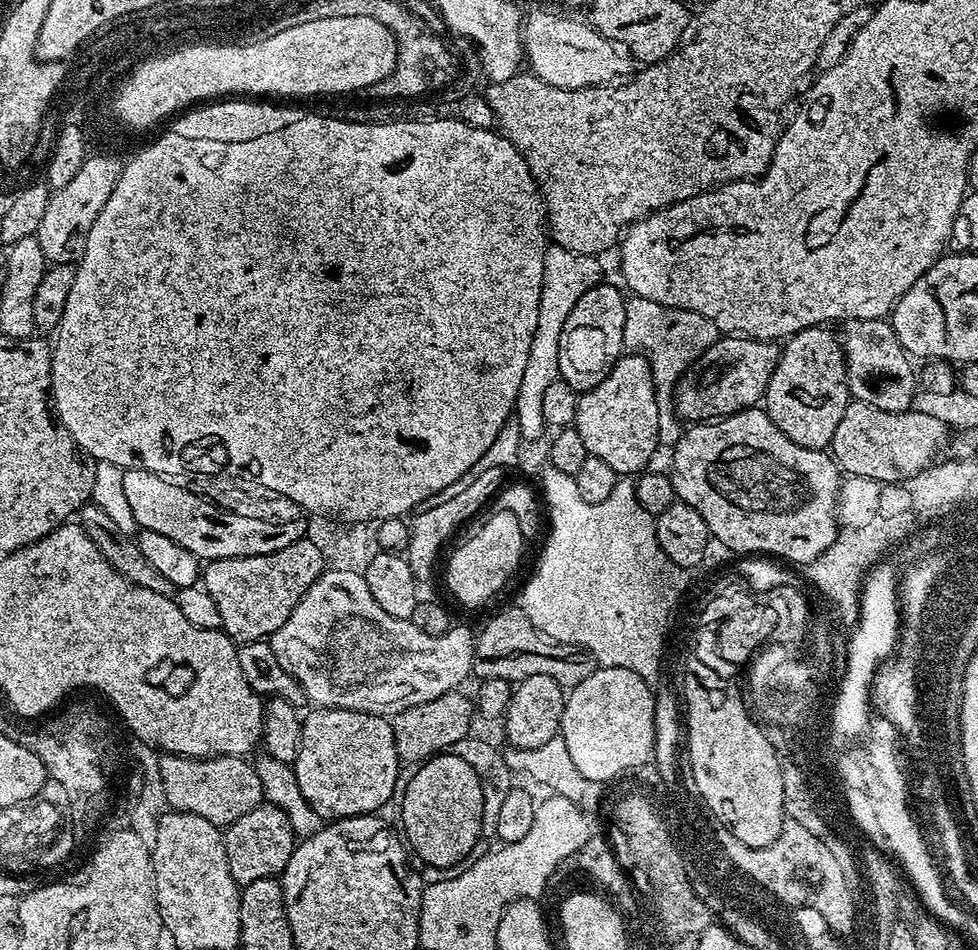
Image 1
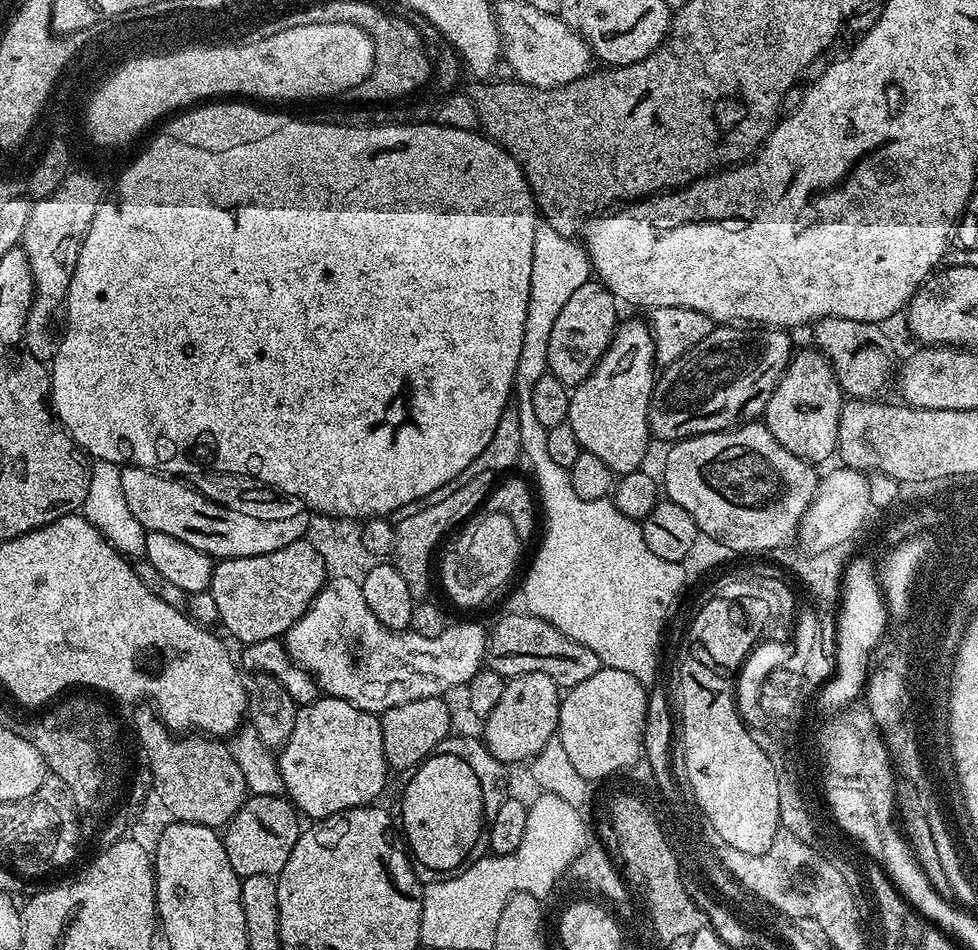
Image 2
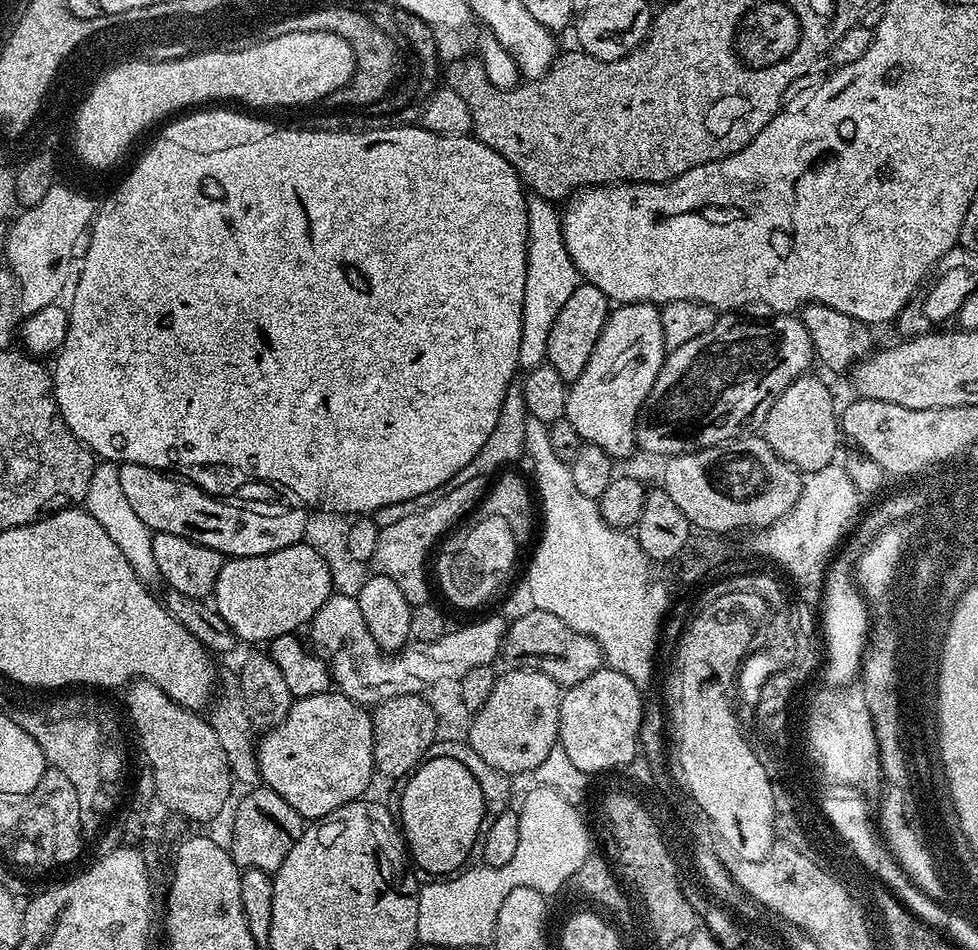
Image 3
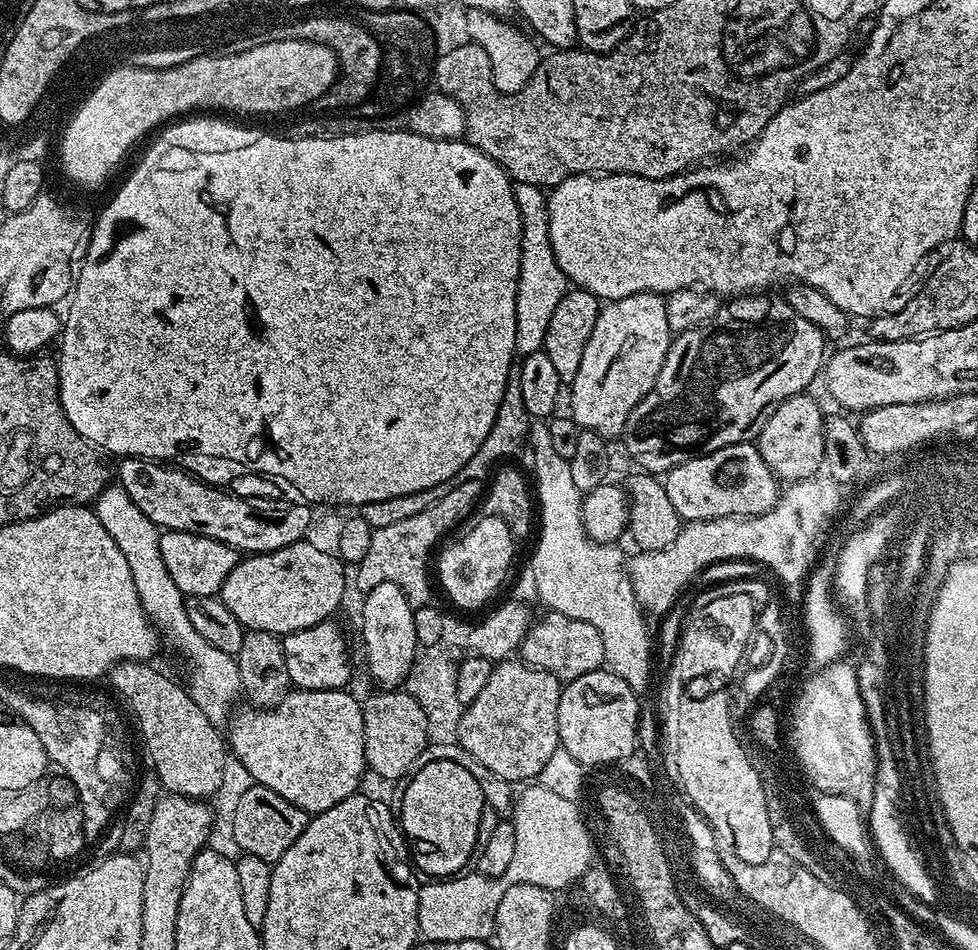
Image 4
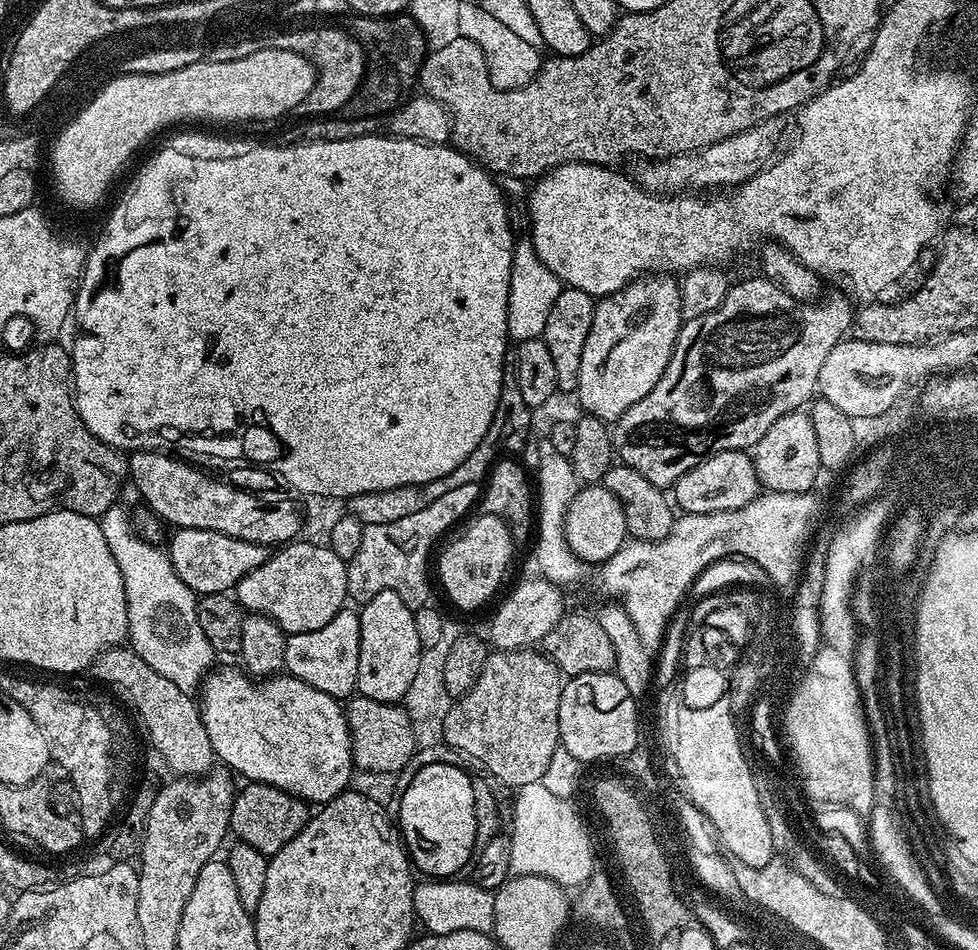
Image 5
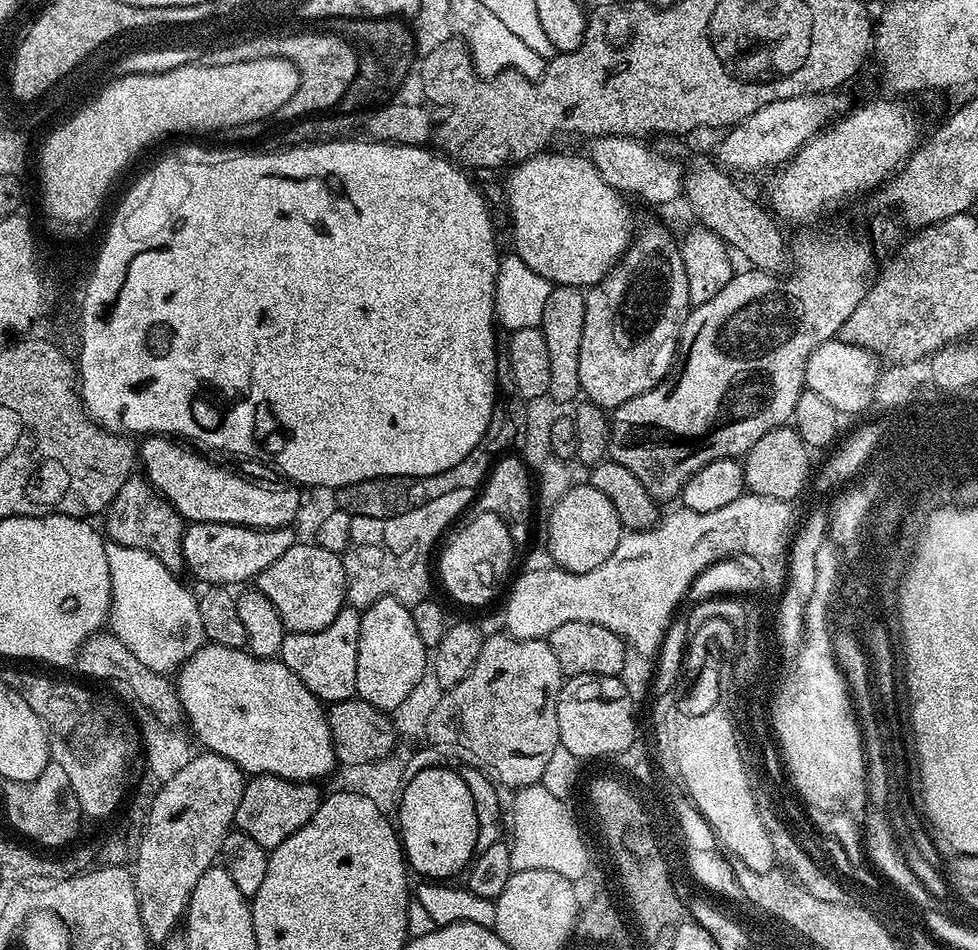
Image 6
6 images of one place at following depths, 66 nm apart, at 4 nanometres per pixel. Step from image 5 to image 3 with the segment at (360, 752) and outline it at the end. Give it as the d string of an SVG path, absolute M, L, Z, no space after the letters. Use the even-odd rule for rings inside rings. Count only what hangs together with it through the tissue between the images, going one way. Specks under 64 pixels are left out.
M423 695L395 696L375 705L370 712L374 730L376 772L387 778L407 777L424 760L426 750L437 740L434 710Z

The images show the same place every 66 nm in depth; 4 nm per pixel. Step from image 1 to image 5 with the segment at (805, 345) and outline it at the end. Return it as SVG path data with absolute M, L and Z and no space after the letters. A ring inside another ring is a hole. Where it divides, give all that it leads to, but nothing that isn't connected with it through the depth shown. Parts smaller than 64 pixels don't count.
M804 410L787 412L762 438L758 438L756 445L750 450L752 465L760 479L761 489L769 492L812 492L815 489L816 479L822 475L822 467L818 454L818 440L814 434L814 426L811 425L811 415Z

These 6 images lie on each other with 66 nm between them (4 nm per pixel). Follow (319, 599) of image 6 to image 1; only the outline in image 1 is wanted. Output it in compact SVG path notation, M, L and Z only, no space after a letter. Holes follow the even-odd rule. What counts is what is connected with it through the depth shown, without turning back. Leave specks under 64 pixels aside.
M301 538L290 546L282 546L282 550L274 550L274 554L209 560L202 568L202 585L220 615L219 627L242 645L272 637L324 571L326 565L318 546Z

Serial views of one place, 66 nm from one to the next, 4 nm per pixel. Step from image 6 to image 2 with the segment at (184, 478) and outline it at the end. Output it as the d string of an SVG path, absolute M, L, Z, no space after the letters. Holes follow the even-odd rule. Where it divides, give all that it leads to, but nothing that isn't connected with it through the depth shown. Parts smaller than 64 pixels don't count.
M124 466L121 467L120 473L122 474L122 495L126 498L126 503L130 505L134 518L142 522L145 530L158 534L170 534L170 538L178 538L178 542L186 542L186 546L194 546L194 550L205 552L208 556L220 560L233 560L243 556L257 556L270 554L274 550L282 550L282 546L290 546L290 542L301 539L307 525L309 516L296 516L296 519L283 521L283 523L265 523L252 520L249 516L236 515L236 512L231 512L223 503L215 504L214 501L207 500L202 493L195 492L190 485L176 480L180 478L154 472L150 468Z

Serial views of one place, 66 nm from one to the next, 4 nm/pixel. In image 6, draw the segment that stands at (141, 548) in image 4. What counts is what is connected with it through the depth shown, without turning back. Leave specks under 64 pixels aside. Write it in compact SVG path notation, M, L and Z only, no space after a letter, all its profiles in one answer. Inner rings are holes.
M112 544L108 548L108 566L112 583L112 611L108 613L110 631L120 639L122 646L126 646L126 650L130 650L130 654L134 654L134 658L138 658L138 662L142 662L142 666L155 672L175 673L206 643L202 614L198 614L198 599L194 592L192 596L191 590L169 568L162 566L154 554L146 554L146 550L134 546Z

